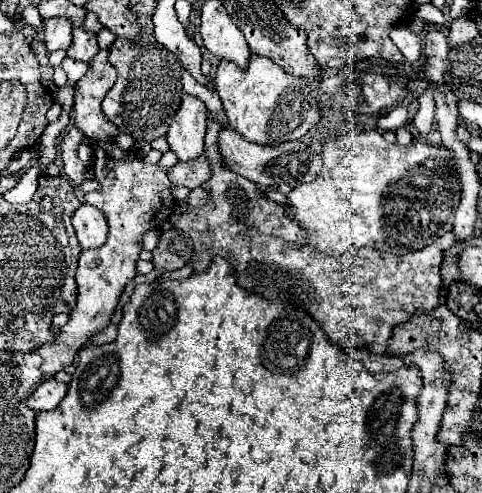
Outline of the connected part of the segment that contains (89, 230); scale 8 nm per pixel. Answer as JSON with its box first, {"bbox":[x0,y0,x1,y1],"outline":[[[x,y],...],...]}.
{"bbox":[72,204,108,250],"outline":[[[82,204],[74,212],[72,226],[76,228],[76,238],[82,246],[82,250],[102,246],[106,240],[106,234],[108,234],[108,224],[106,224],[104,214],[90,204]]]}

